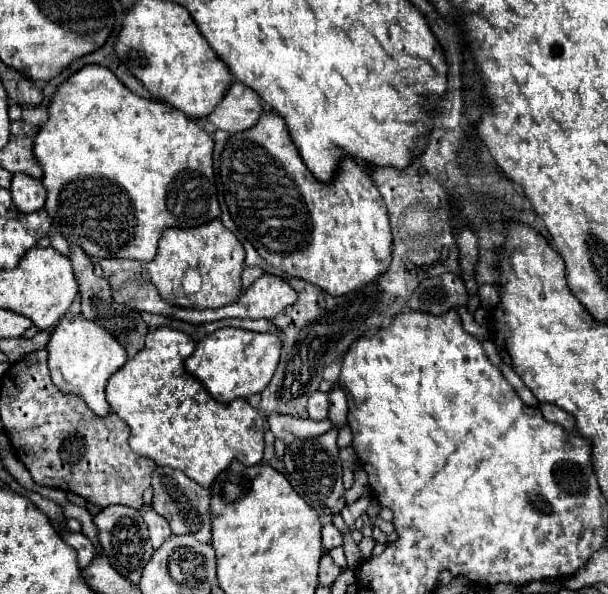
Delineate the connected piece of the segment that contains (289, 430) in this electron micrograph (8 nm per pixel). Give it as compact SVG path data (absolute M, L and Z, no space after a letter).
M269 413L267 421L269 421L269 427L275 433L275 437L285 439L285 443L291 443L297 437L321 435L321 433L327 433L333 427L329 419L311 421L311 419L289 417L289 415L281 415L281 413Z

